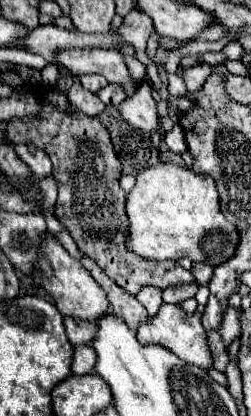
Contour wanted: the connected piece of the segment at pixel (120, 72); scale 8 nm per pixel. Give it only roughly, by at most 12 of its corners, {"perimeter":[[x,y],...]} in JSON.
{"perimeter":[[66,49],[56,63],[74,75],[100,73],[136,93],[116,49]]}

